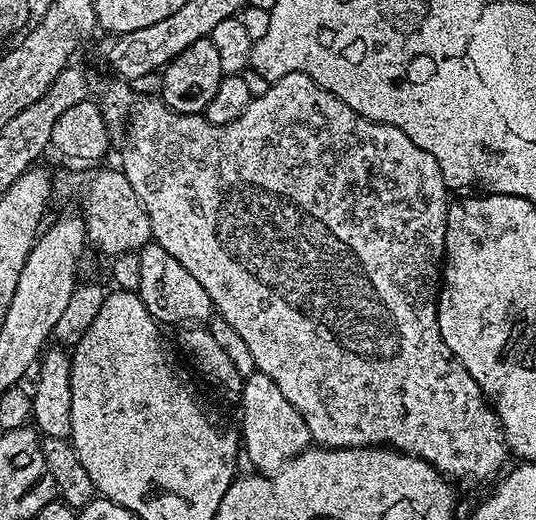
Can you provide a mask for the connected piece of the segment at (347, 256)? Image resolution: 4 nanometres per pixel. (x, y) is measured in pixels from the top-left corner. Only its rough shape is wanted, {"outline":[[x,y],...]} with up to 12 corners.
{"outline":[[304,73],[107,85],[159,243],[322,449],[508,459],[432,153]]}

